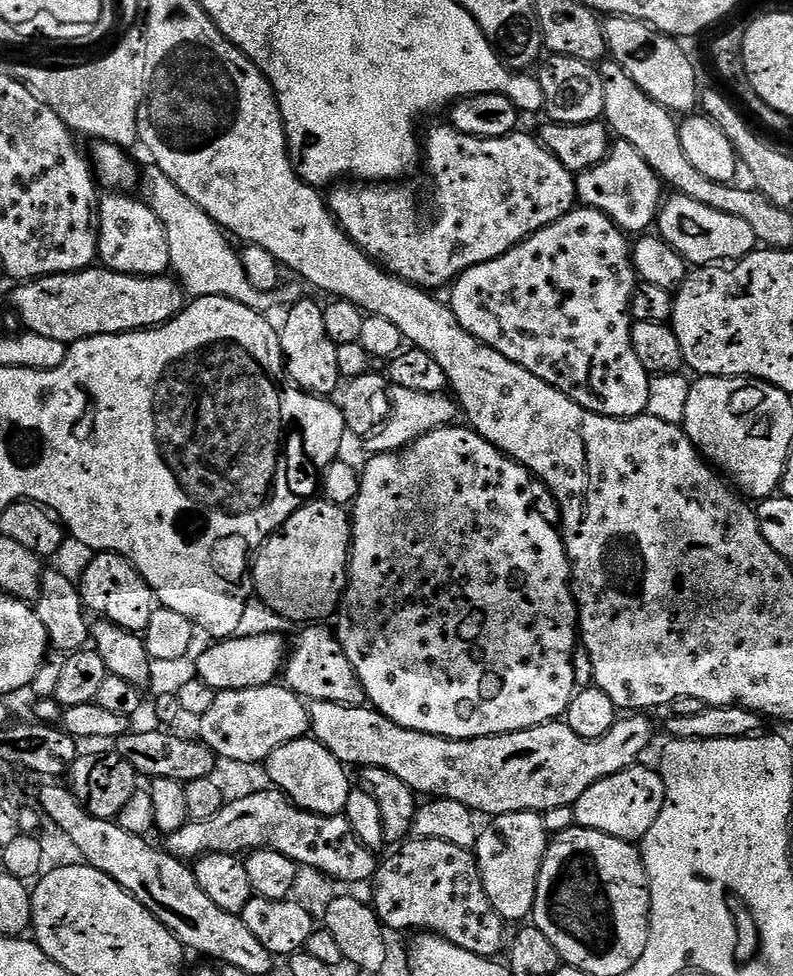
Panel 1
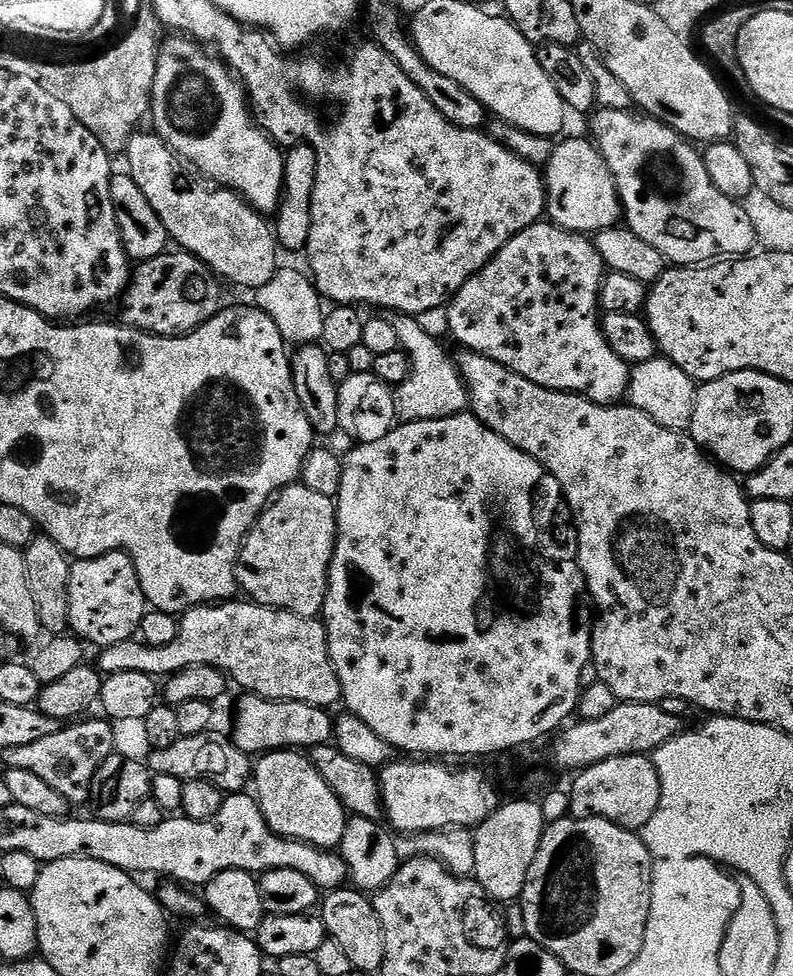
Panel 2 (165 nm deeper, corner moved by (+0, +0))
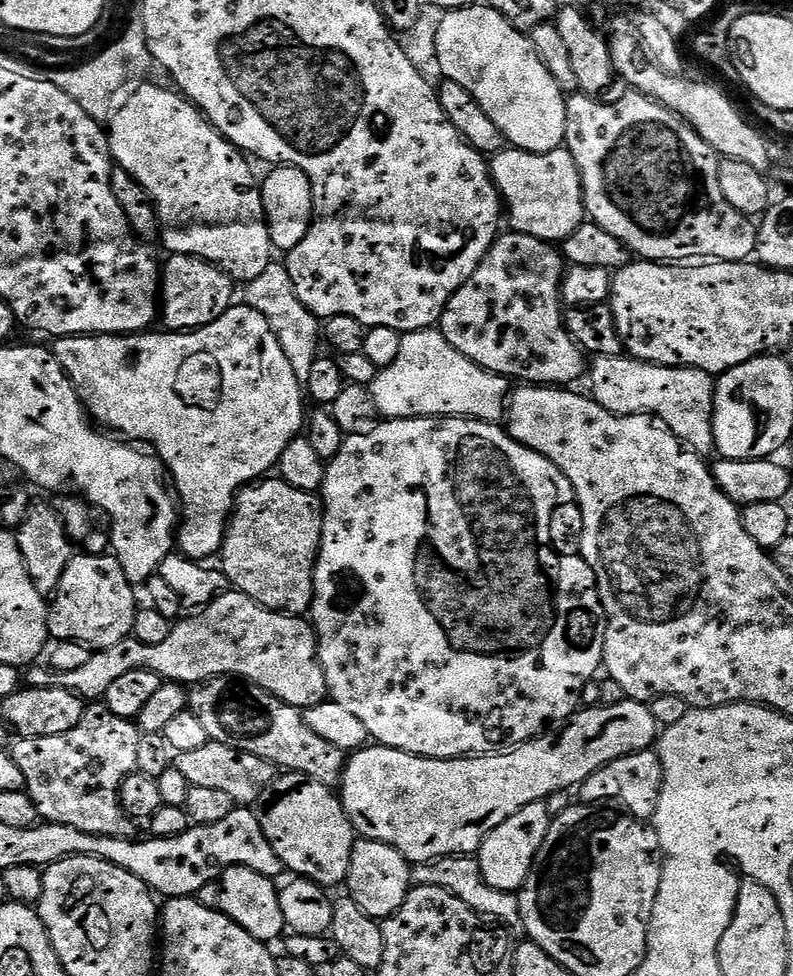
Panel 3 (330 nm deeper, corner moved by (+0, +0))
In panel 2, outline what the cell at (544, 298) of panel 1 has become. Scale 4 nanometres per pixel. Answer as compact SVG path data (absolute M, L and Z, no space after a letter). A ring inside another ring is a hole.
M551 222L531 224L526 230L518 233L513 240L506 242L504 249L485 268L481 268L475 276L470 277L456 291L446 308L448 328L452 331L453 338L460 343L461 349L482 354L538 386L549 388L555 392L574 392L578 396L585 396L587 400L595 404L619 405L627 397L628 383L632 380L632 368L622 358L618 358L618 354L614 354L614 350L610 350L610 342L606 342L603 327L598 323L598 313L601 311L600 288L604 285L605 275L606 269L602 262L602 256L598 254L595 243L587 235L579 232L567 232L564 228Z

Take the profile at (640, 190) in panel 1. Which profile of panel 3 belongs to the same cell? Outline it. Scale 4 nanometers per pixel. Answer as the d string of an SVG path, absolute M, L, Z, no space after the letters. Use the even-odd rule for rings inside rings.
M511 146L505 147L504 151L496 153L491 157L490 167L492 169L492 181L496 184L496 189L500 191L500 199L506 209L506 220L510 225L511 231L521 232L527 236L533 236L539 240L547 240L549 242L563 242L566 238L570 238L570 234L574 234L574 230L578 230L580 224L585 223L586 213L584 210L584 191L582 190L582 178L578 166L574 162L574 158L568 153L567 147L561 146L555 148L552 152L524 152L520 148Z

